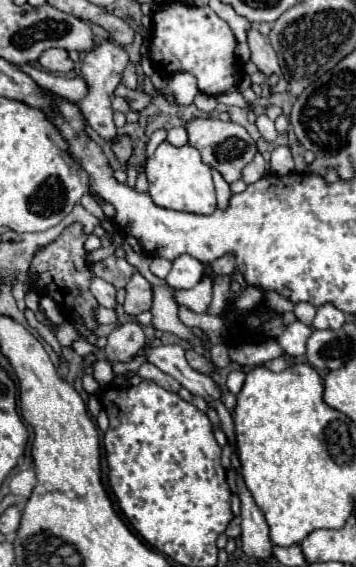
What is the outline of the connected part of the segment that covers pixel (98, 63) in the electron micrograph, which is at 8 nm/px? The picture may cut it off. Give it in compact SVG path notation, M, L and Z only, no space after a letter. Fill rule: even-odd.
M104 41L98 47L94 47L92 51L84 53L82 63L80 63L80 77L86 81L88 85L88 93L86 97L80 101L80 111L82 115L88 119L90 127L108 143L112 141L112 137L116 135L116 125L114 125L114 111L112 111L112 99L114 99L114 89L122 83L122 73L128 65L128 53L122 49L122 45L114 43L114 41Z

